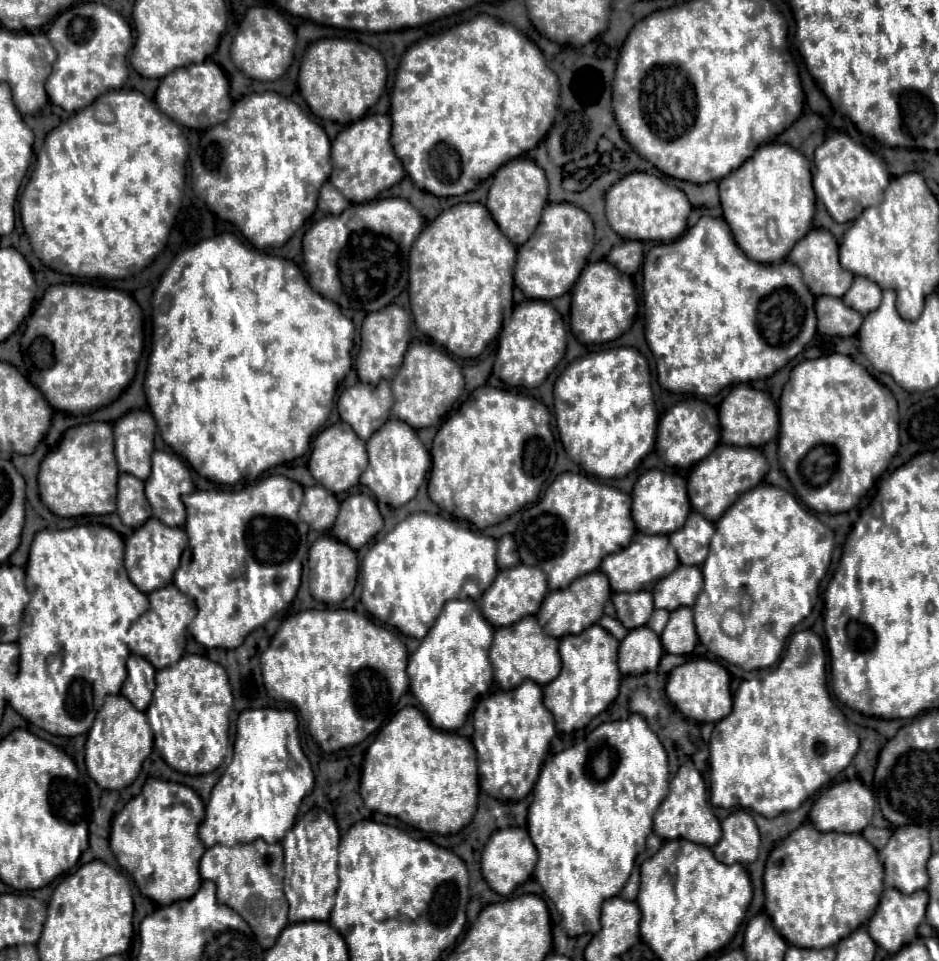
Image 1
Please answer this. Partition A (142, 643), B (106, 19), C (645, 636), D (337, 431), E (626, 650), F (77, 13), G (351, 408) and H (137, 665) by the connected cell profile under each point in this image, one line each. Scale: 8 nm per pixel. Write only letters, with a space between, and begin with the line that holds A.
A
B F
C E
D
G
H

